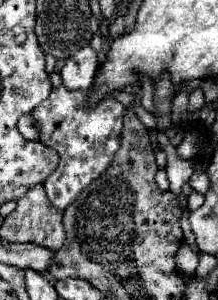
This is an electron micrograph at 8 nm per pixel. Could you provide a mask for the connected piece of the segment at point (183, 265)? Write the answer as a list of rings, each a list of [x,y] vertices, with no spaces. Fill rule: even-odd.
[[[183,243],[183,247],[177,251],[177,269],[179,269],[179,273],[191,275],[191,273],[195,273],[197,265],[199,265],[199,253],[193,251],[193,247],[189,243]]]

